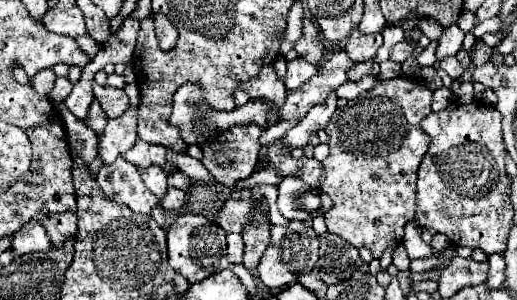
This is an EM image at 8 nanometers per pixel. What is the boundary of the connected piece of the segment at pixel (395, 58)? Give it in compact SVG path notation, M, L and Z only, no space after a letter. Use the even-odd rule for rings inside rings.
M400 42L400 44L396 44L396 46L392 48L392 52L390 52L390 60L392 60L392 62L404 62L412 52L420 54L422 48L420 48L420 46L414 48L414 46L406 44L406 42Z

